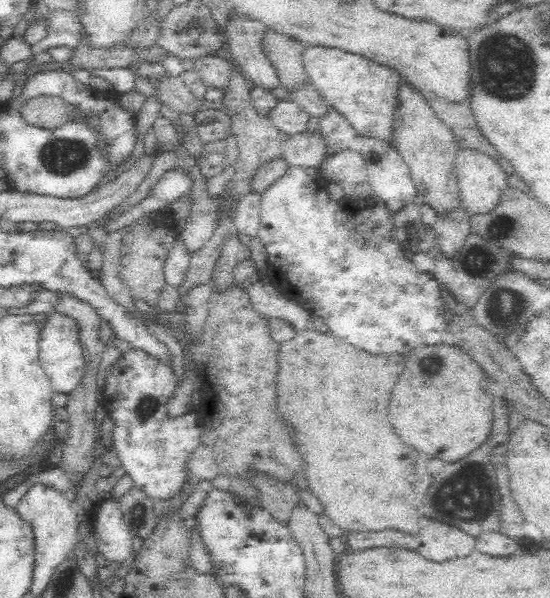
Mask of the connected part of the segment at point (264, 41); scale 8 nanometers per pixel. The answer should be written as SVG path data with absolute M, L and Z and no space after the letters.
M266 25L259 34L262 53L276 66L283 87L289 89L294 82L305 82L310 79L301 58L304 47L301 41L278 33Z

